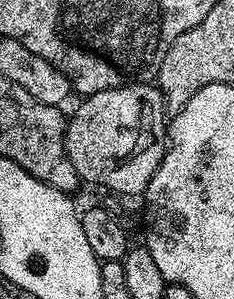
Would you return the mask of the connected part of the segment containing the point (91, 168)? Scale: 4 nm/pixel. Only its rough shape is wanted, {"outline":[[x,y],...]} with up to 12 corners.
{"outline":[[155,83],[85,96],[64,126],[81,181],[143,194],[169,125]]}

